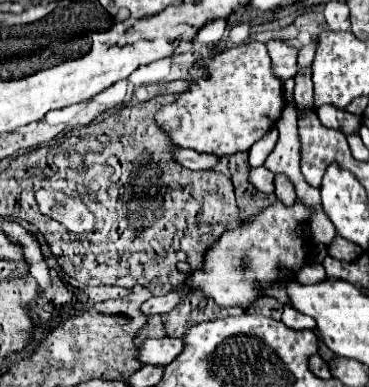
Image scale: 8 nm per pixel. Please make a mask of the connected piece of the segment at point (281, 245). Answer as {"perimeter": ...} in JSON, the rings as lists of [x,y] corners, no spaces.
{"perimeter":[[[279,201],[253,217],[249,223],[227,231],[213,249],[207,251],[201,271],[189,277],[189,285],[199,287],[207,297],[215,299],[221,307],[249,305],[261,287],[269,287],[285,271],[297,273],[309,259],[309,247],[295,235],[295,227],[305,223],[309,209],[299,201],[293,207],[285,207]]]}

